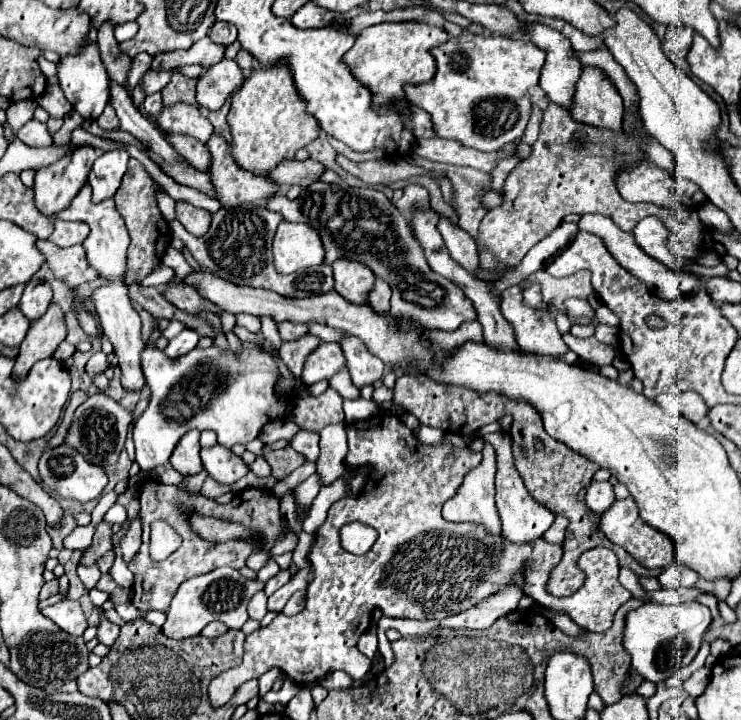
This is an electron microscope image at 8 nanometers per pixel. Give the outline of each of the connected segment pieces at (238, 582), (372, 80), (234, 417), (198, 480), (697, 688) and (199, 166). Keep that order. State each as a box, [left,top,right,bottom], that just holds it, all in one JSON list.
[[162,566,262,640],[344,22,448,104],[134,320,292,472],[180,470,208,494],[684,668,710,696],[170,136,212,174]]

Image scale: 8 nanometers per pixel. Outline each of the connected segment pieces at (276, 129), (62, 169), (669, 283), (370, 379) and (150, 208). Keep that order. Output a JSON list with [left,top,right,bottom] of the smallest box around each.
[[228,64,318,176],[32,146,104,218],[578,214,698,300],[340,334,384,388],[114,158,172,284]]

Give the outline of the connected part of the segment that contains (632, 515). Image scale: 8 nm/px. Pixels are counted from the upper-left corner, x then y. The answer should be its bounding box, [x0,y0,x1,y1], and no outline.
[600,498,676,568]

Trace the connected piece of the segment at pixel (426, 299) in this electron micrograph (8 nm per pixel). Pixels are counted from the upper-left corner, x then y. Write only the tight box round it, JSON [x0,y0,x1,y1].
[266,180,476,332]

